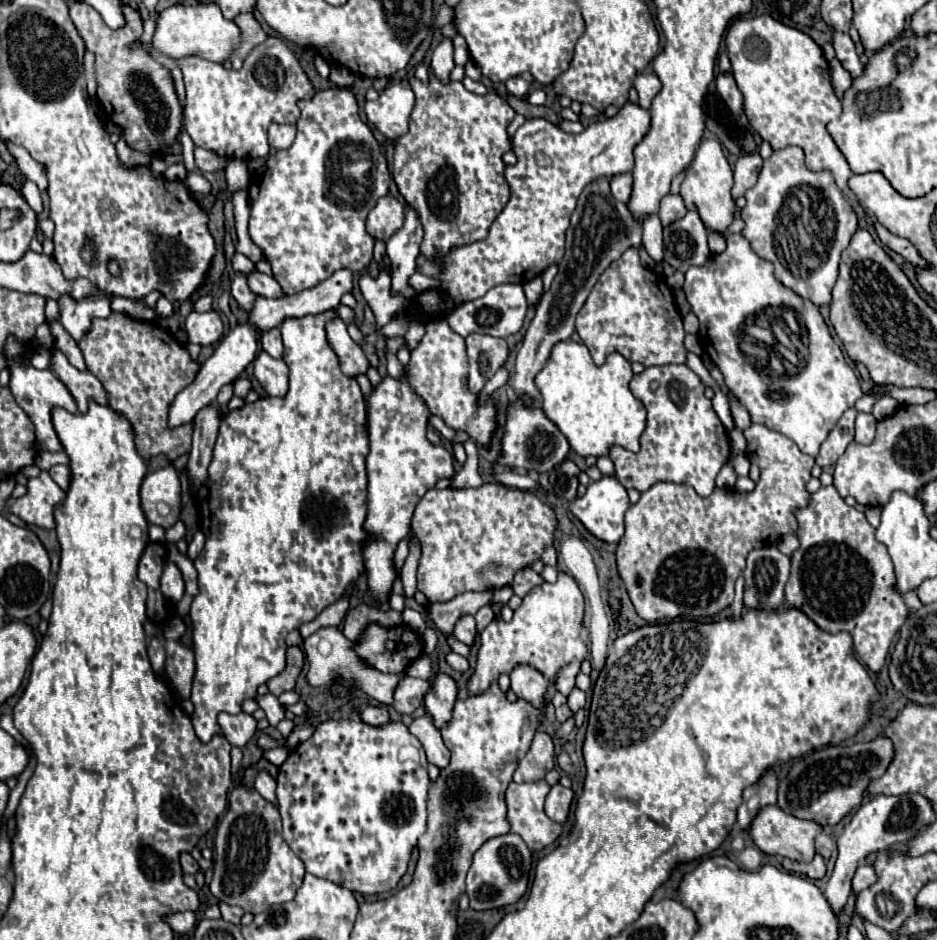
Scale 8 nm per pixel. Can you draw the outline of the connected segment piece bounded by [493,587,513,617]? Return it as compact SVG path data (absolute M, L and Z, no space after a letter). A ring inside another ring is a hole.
M501 587L501 591L495 591L495 595L493 595L493 601L495 601L493 611L495 611L497 617L499 617L499 603L507 603L511 599L511 595L513 595L511 587Z

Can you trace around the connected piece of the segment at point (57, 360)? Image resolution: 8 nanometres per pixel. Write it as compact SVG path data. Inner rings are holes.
M59 349L51 351L49 369L53 369L55 375L69 389L69 393L73 395L73 399L75 399L75 403L79 407L79 413L87 411L89 399L95 399L101 405L107 403L107 393L105 393L103 385L99 383L99 379L91 371L79 371L77 367L73 367Z

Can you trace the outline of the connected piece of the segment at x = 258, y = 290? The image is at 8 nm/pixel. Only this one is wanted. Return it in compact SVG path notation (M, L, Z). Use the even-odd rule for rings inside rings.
M259 271L249 275L249 289L259 297L269 297L269 299L277 299L283 295L281 285L273 277Z

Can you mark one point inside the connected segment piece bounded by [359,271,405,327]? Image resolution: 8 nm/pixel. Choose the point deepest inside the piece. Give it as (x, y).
(377, 292)

